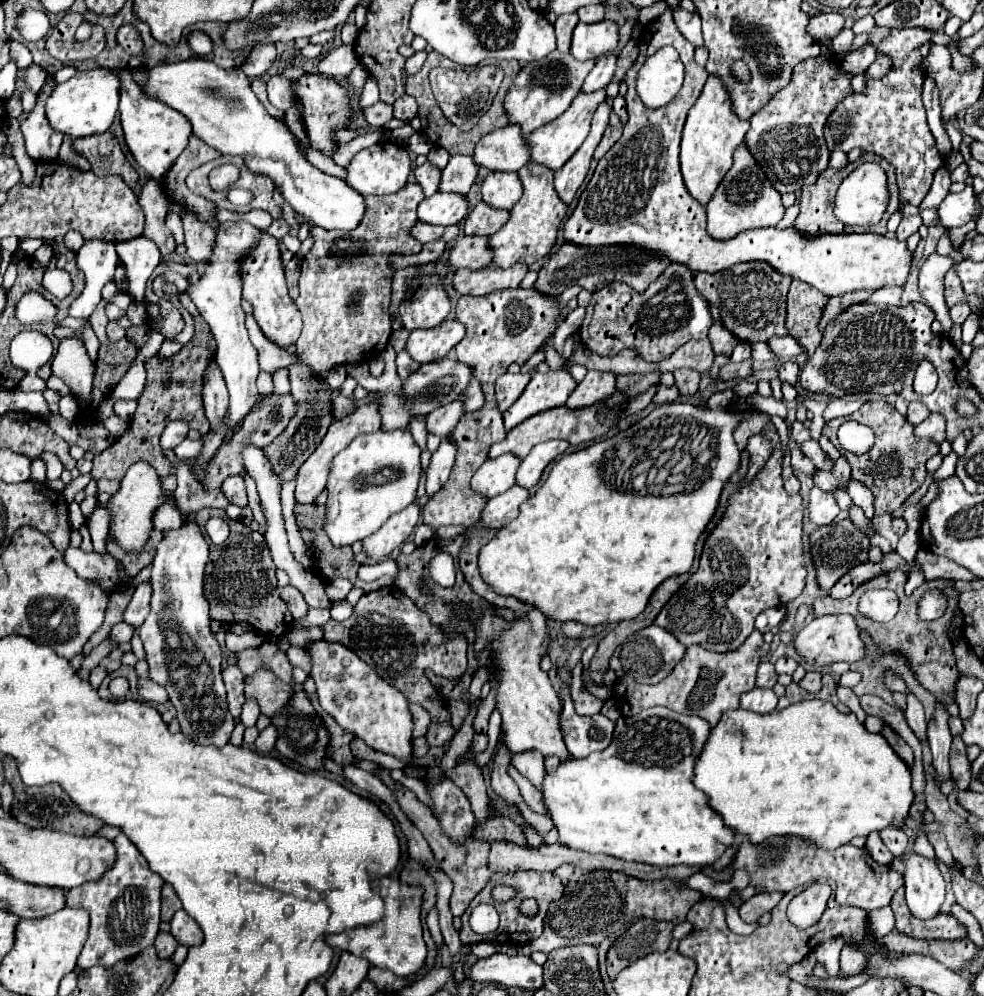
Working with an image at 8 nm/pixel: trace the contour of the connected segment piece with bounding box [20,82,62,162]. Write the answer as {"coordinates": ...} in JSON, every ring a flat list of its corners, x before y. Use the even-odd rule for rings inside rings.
{"coordinates":[[56,82,44,86,44,90,38,96,38,104,36,104,34,112,28,116,28,120,24,120,20,124,24,140,26,140,28,156,32,160,44,162,44,160,56,160,58,158,62,134,56,132,54,128,50,128,50,124,46,122,46,116,44,116,44,100,50,96,54,86,56,86]]}

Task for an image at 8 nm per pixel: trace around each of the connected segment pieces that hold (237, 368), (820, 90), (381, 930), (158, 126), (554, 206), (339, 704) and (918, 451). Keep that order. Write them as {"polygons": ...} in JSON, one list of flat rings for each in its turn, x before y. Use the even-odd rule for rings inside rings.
{"polygons":[[[274,220,266,230,260,230,256,226,251,225,248,222,220,222,218,228,216,228,216,240,214,240,214,252,210,256,210,260,206,262,206,270,204,274,200,276,200,280,192,286,188,286,184,290,184,294,188,294,192,298,192,302,196,304,200,316,208,322,210,326,210,332,216,340,216,354,214,354,214,360,218,362,222,374,224,374,224,380,226,380,226,386,228,386,228,392,230,392,230,404,228,404,228,412,224,416,224,422,222,422,222,428,216,428,212,432,208,432,204,436,204,448,202,452,194,458,192,462,192,474,196,476,196,480,200,484,204,484,204,476,206,476,206,468,210,464,210,460,216,456,216,450,224,444,228,432,236,432,240,422,244,420,246,414,250,414,252,406,256,404,258,400,258,388,256,388,256,378,260,374,260,368,258,368,258,354,256,354,256,348,252,346,250,338,248,338,248,330,244,326,244,310,240,306,240,300,242,300,242,268,240,268,240,262,244,260,244,257,249,253,260,240,262,234,270,234,274,238,282,238,290,232,290,224,284,222,284,220]],[[818,56,818,58,804,60,794,68,790,84,786,88,782,88,780,92,776,92,774,98,750,118,752,126,746,134,748,148,750,148,752,156,756,158,756,162,762,166,762,170,766,172,768,180,774,184,774,188,780,194,798,192,804,184,814,184,818,180,818,176,828,168,830,150,826,148,822,128,824,128,830,112,834,110,834,104,838,104,840,100,844,100,852,92,850,78,852,78,850,74,840,72,836,58,826,60,826,58]],[[384,876,380,878,380,884,374,890,384,900,384,918,374,926,370,924,370,926,346,930,348,936,346,950,352,952,354,956,366,958,372,966,392,970,396,976,404,978,408,974,416,974,426,960,426,944,422,938,422,924,420,924,420,906,422,906,424,888,408,886,402,884,398,878]],[[114,70,114,72,120,78,120,118,122,118,126,144,132,156,136,158,136,162,154,180,162,180,166,172,172,168,174,160,186,148,188,138,192,136,192,124,180,112,174,112,170,106,142,96,140,86,132,80,128,70]],[[530,162,518,170,518,176,522,180,524,194,510,210,510,218,504,224,504,228,500,228,494,236,488,238,488,244,494,250,494,256,492,256,494,268,510,268,516,262,530,266,542,260,546,254,550,254,556,244,560,222,568,210,568,206,558,198,554,190,554,184,552,184,554,172,550,168]],[[312,640,306,646,312,658,310,676,318,688,320,706,350,734,362,738,378,752,390,752,410,766,412,758,412,714,408,700,398,688,386,684,376,672,364,664,350,648,338,642]],[[884,398,874,400,874,402,866,402,858,412,850,414,850,420,872,428,874,434,876,434,874,446,862,456,846,452,838,446,838,450,842,452,842,456,846,456,850,468,852,468,850,478,862,482,866,488,872,490,876,516,892,514,904,504,904,500,914,490,920,488,918,484,922,484,924,478,926,478,926,460,930,456,938,454,940,448,934,440,916,438,914,436,914,426,892,404,888,404]]]}

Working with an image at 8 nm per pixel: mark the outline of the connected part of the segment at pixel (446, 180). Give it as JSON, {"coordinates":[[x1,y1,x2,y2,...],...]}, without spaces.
{"coordinates":[[450,156,448,166,442,170,438,192,454,192,466,196,476,180,476,174,478,166,470,156]]}

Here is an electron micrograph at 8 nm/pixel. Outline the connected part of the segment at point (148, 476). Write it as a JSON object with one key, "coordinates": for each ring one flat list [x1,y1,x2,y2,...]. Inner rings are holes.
{"coordinates":[[136,462,126,472,120,492,112,496,112,502,108,504,108,510,112,514,110,534,116,540,116,544,120,548,124,548,126,552,136,552,136,550,144,548,144,544,146,544,146,540,148,540,148,536,152,532,154,508,164,502,162,490,164,488,160,486,160,478,158,478,156,470,150,464,146,464,146,462]]}

